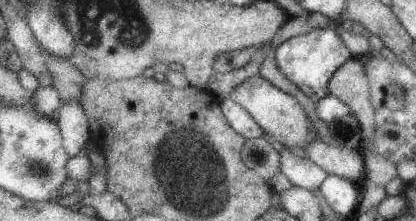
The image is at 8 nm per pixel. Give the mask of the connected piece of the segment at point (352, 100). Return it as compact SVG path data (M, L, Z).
M359 57L347 59L331 75L327 91L356 116L362 130L362 138L372 139L373 135L370 134L376 131L376 126L362 59Z

